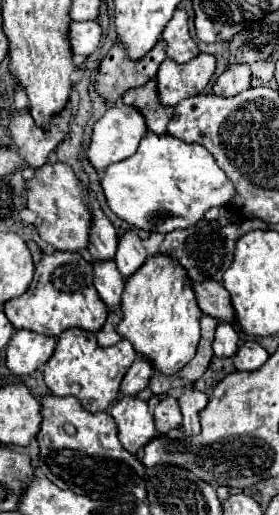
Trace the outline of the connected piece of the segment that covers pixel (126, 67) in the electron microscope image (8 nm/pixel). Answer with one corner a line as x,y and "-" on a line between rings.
162,40
144,56
144,60
136,62
126,58
126,50
118,42
102,58
94,88
110,106
114,106
116,100
124,96
124,92
136,86
144,86
148,80
152,80
164,58
166,58
166,48

